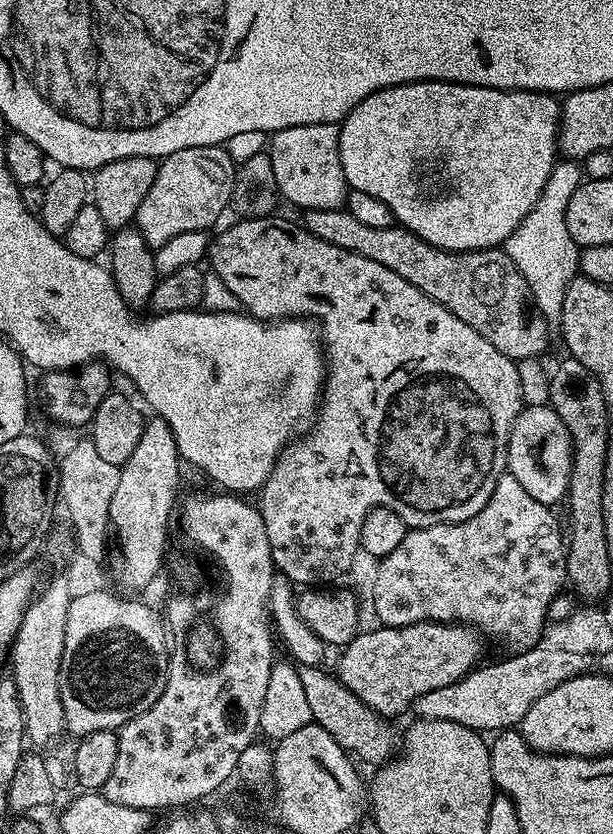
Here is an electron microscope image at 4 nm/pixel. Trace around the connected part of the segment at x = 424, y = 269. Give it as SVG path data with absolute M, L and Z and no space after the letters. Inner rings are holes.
M344 208L307 210L303 216L302 227L310 234L322 238L322 242L330 242L330 246L342 246L342 250L362 254L370 258L370 262L378 262L381 266L386 266L386 270L394 270L394 274L406 278L410 286L418 286L422 294L434 298L434 302L446 306L446 310L462 318L466 326L478 330L478 334L482 334L482 338L486 338L486 342L490 342L494 350L502 350L502 354L506 354L511 360L540 358L547 350L549 321L545 320L544 315L536 308L526 278L522 278L518 266L514 266L514 262L503 247L473 252L447 252L438 246L430 246L430 242L418 238L410 230L399 226L391 228L366 226L363 222L358 222L358 218L354 218L354 214L350 214Z

